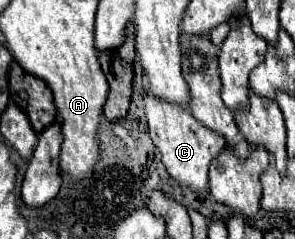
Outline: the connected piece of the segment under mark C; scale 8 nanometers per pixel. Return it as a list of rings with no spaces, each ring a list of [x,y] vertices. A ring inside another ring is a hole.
[[[144,95],[144,105],[146,105],[150,137],[152,137],[154,145],[160,149],[162,163],[166,165],[170,177],[176,179],[182,187],[188,187],[190,191],[206,193],[210,165],[226,149],[224,139],[216,137],[216,133],[206,133],[204,125],[196,123],[196,119],[190,115],[190,111],[186,107],[166,103],[166,101],[160,101],[150,95]]]

